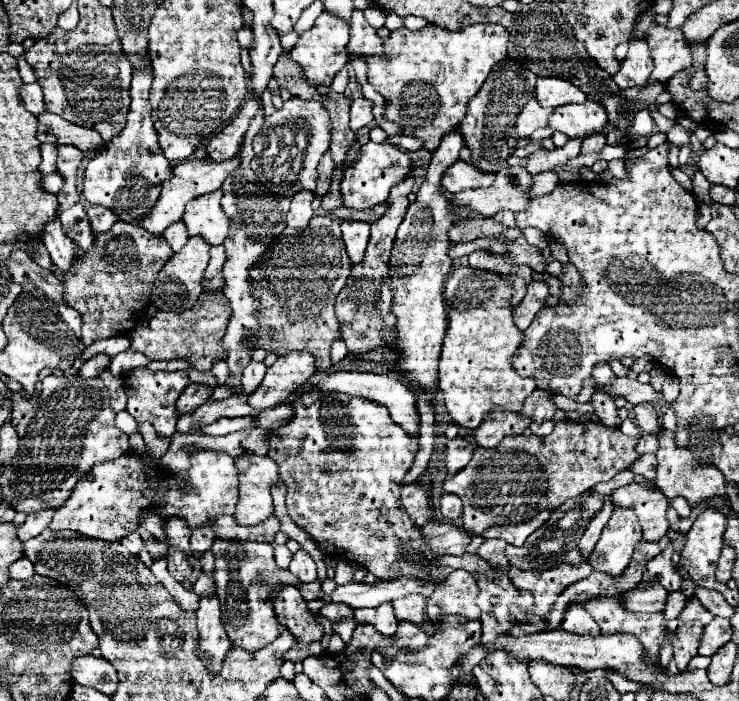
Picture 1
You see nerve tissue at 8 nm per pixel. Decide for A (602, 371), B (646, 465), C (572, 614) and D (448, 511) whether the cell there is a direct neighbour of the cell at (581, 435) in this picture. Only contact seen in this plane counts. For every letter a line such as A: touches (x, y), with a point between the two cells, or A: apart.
A: apart
B: touches (634, 461)
C: apart
D: touches (460, 499)

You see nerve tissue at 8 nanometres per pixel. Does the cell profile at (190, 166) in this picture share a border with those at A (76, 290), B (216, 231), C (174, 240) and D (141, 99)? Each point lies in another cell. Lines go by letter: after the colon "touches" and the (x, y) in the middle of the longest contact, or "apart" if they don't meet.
A: touches (146, 230)
B: touches (196, 198)
C: touches (170, 225)
D: touches (158, 194)

